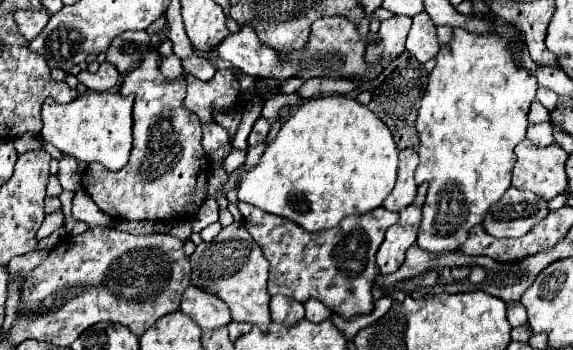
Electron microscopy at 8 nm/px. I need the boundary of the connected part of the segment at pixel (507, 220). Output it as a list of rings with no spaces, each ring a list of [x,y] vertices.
[[[510,187],[504,197],[490,207],[482,227],[492,237],[522,237],[548,213],[546,199],[532,191]]]

